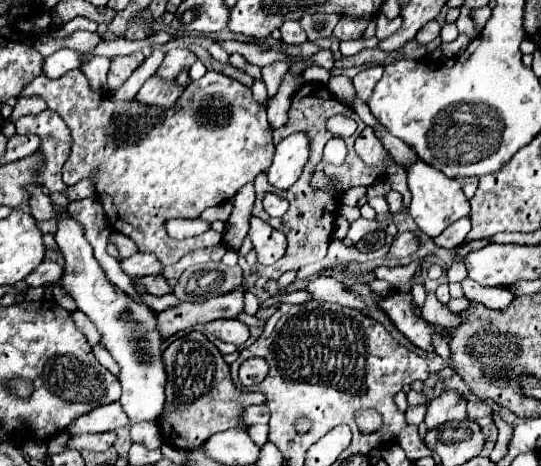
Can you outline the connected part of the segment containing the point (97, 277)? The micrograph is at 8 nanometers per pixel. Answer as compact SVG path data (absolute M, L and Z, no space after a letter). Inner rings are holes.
M71 215L57 221L55 241L63 251L67 267L67 271L61 277L61 285L77 301L79 311L83 311L95 323L95 327L103 335L105 349L113 355L113 359L121 367L119 381L123 387L123 395L119 403L123 411L127 413L131 423L157 421L165 405L165 381L167 381L161 363L161 337L155 329L157 315L153 315L149 307L131 301L121 289L113 287L107 281L105 273L93 259L93 249L85 239L81 223L77 223Z

